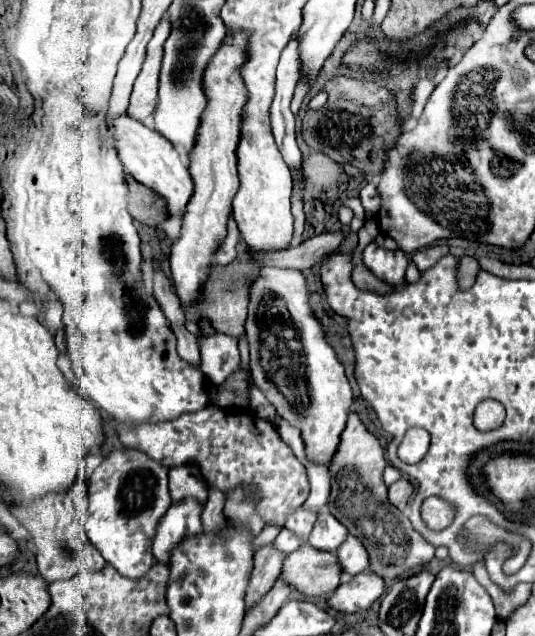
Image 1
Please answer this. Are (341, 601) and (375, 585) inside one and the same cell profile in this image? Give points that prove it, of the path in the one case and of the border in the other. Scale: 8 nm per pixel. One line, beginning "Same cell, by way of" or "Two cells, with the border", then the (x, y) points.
Same cell, by way of (357, 593)

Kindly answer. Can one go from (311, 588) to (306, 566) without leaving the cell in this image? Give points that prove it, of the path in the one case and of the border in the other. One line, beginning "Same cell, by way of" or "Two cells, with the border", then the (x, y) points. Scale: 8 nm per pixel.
Same cell, by way of (304, 577)

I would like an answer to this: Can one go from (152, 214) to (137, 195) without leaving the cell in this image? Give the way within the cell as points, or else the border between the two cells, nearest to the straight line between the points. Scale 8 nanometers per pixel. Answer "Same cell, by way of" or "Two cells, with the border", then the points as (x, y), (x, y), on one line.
Same cell, by way of (141, 206)

